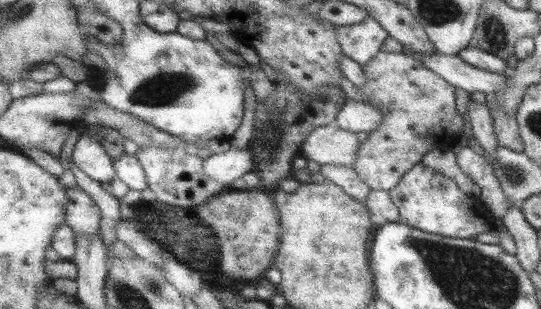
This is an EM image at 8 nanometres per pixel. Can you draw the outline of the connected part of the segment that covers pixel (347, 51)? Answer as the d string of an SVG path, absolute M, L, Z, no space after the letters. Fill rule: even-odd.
M365 17L352 25L337 25L336 28L341 52L361 66L381 50L381 43L388 35L373 17Z

